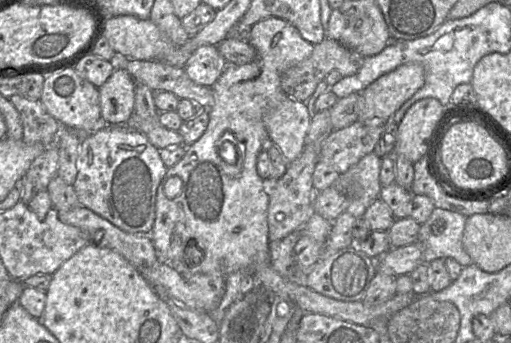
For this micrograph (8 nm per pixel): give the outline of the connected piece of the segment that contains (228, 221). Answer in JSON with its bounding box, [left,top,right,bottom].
[149,17,417,326]

